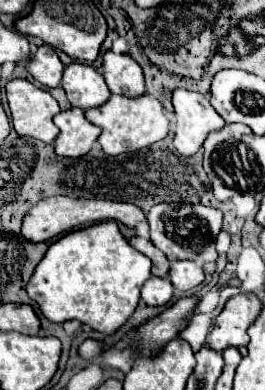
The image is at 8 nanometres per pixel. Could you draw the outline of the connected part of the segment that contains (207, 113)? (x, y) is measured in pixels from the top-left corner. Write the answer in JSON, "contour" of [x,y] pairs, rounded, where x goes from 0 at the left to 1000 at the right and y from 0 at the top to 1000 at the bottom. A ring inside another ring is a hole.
{"contour":[[[672,226],[649,241],[649,262],[664,287],[657,379],[687,400],[732,400],[762,379],[777,349],[808,333],[838,333],[853,313],[792,256],[747,236]]]}

